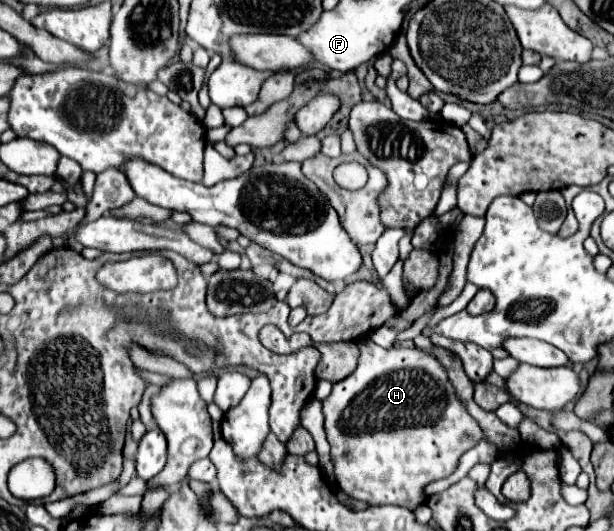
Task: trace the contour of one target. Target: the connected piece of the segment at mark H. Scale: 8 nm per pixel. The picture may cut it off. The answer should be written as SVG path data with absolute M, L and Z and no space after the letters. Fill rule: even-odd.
M360 339L358 347L360 357L354 373L334 383L330 397L322 401L322 411L326 417L324 429L330 443L330 459L334 463L334 479L352 499L370 505L398 505L412 511L424 503L422 489L430 481L454 473L458 459L480 441L482 431L456 399L444 367L432 355L402 347L382 349L370 339Z

